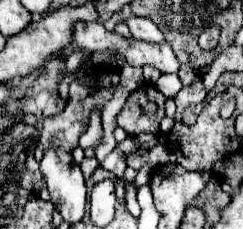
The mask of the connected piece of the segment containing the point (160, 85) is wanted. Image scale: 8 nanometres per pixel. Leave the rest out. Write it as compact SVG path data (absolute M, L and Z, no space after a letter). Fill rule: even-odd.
M169 73L169 75L161 75L161 77L157 79L155 87L157 87L165 97L175 97L175 95L179 93L179 89L183 87L183 83L181 83L181 79L179 79L177 73L175 73L175 75Z

